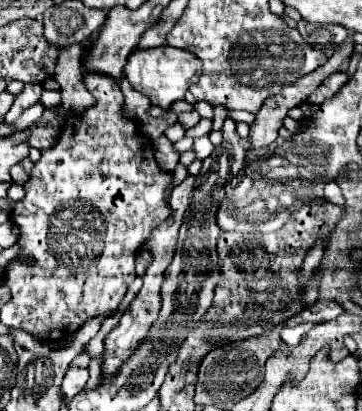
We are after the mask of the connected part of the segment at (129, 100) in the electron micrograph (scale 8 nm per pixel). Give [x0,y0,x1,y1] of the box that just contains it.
[119,79,151,119]

